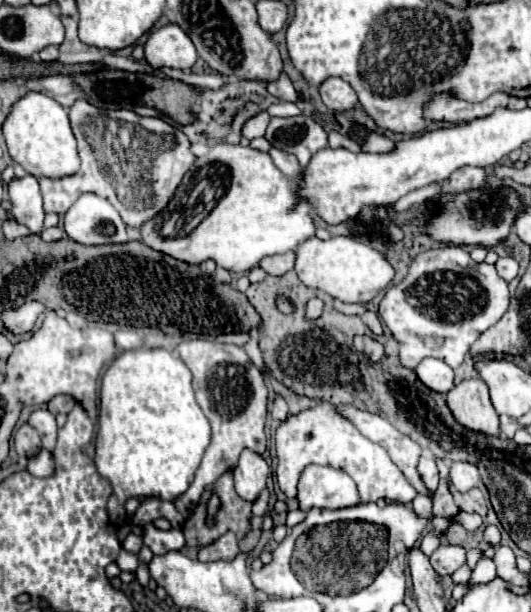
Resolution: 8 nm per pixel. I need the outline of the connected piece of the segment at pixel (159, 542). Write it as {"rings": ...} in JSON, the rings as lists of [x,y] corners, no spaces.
{"rings":[[[153,522],[141,526],[143,530],[143,544],[151,548],[153,554],[165,554],[171,550],[181,550],[185,546],[185,538],[181,528],[171,528],[171,530],[159,530]]]}

